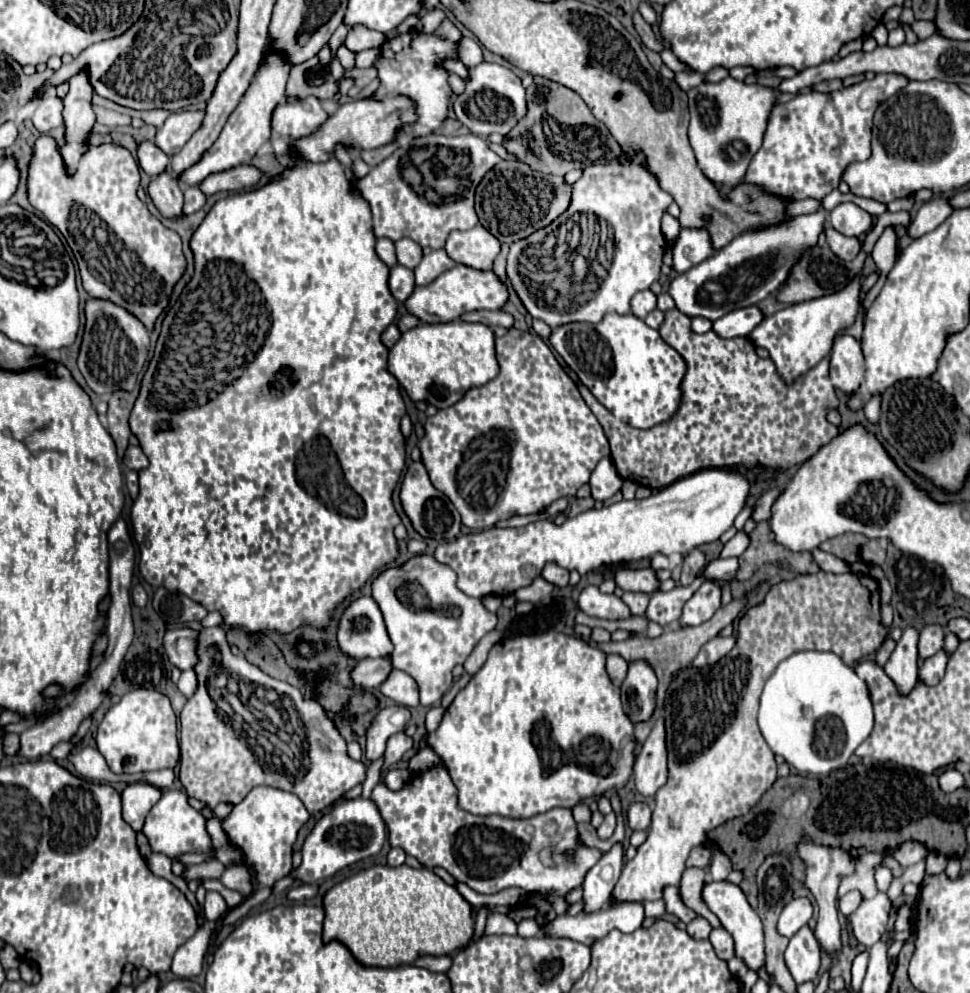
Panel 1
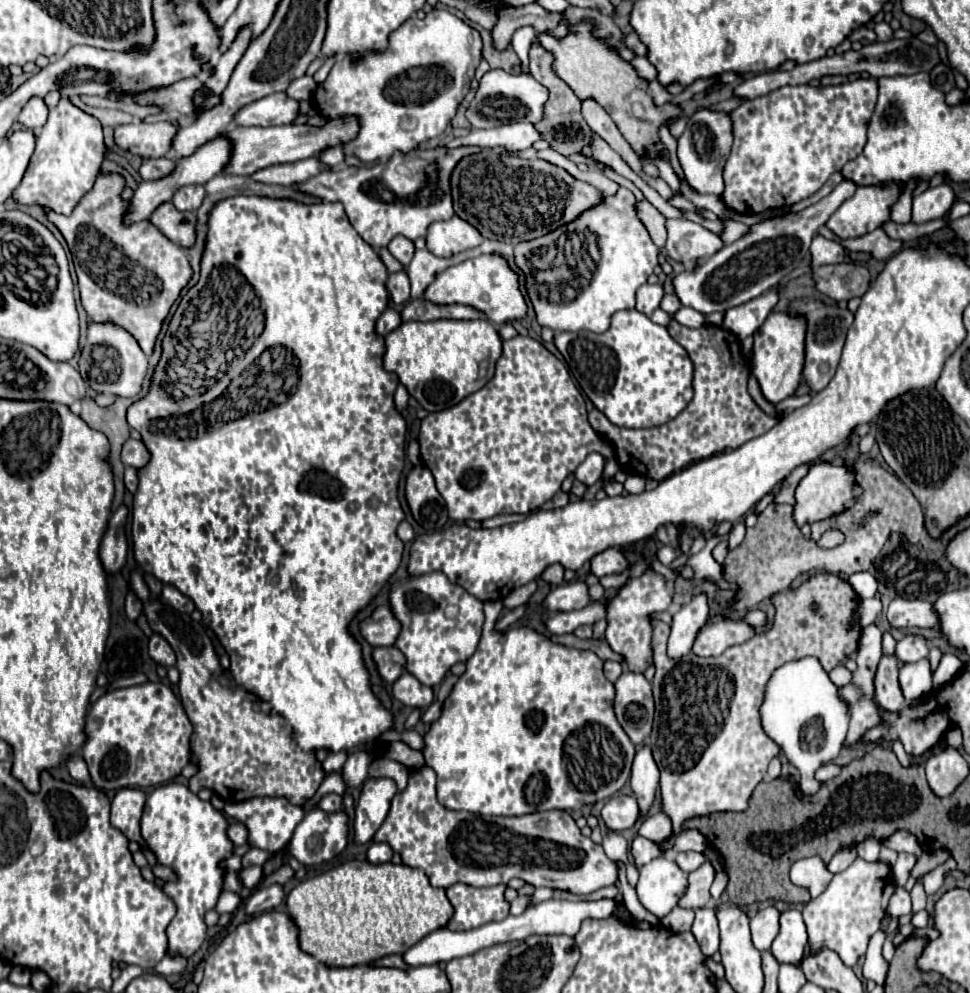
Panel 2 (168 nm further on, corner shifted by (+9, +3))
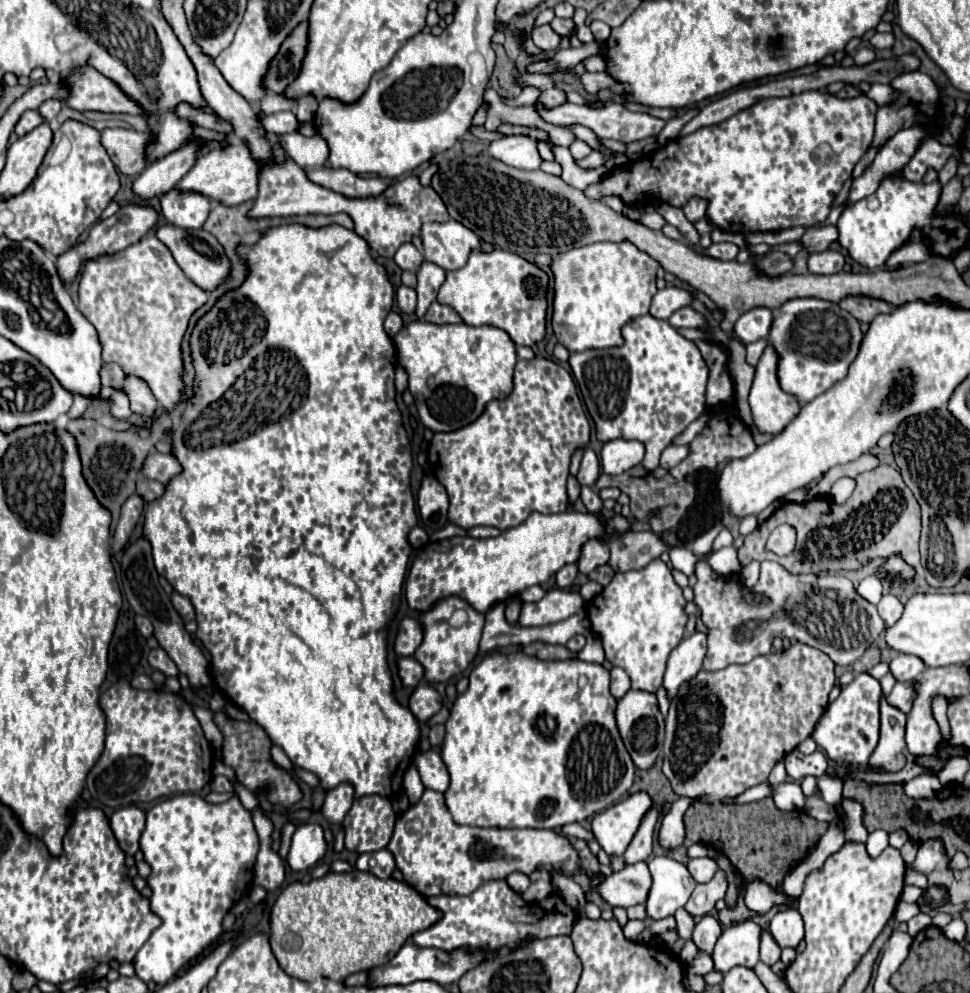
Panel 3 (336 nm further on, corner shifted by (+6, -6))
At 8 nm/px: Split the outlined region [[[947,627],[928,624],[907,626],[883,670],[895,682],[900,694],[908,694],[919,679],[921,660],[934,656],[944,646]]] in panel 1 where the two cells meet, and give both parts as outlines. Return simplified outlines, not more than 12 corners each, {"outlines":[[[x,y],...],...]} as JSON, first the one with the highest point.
{"outlines":[[[920,627],[918,652],[921,660],[944,646],[947,627]],[[907,626],[883,670],[900,694],[919,679],[920,627]]]}

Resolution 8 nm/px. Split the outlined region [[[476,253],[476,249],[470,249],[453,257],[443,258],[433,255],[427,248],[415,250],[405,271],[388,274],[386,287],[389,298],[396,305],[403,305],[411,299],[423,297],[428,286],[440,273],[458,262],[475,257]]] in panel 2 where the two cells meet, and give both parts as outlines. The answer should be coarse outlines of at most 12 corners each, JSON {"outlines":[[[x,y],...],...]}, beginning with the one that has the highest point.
{"outlines":[[[470,249],[453,257],[415,250],[405,268],[411,299],[423,297],[440,273],[458,262],[475,257]],[[405,271],[389,273],[389,298],[396,305],[411,301],[411,284]]]}

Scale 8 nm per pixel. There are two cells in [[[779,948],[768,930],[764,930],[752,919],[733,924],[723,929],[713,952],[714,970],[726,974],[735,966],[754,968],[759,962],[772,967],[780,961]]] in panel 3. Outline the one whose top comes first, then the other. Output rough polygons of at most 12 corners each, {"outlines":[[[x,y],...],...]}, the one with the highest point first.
{"outlines":[[[752,919],[723,929],[714,970],[760,962],[763,928]],[[770,932],[761,935],[760,962],[772,967],[780,961],[779,948]]]}

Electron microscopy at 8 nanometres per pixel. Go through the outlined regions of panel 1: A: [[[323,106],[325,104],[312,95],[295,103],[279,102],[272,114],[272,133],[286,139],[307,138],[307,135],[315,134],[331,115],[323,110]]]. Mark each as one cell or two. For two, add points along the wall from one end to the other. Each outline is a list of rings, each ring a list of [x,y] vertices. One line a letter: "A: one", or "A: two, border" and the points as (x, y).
A: one

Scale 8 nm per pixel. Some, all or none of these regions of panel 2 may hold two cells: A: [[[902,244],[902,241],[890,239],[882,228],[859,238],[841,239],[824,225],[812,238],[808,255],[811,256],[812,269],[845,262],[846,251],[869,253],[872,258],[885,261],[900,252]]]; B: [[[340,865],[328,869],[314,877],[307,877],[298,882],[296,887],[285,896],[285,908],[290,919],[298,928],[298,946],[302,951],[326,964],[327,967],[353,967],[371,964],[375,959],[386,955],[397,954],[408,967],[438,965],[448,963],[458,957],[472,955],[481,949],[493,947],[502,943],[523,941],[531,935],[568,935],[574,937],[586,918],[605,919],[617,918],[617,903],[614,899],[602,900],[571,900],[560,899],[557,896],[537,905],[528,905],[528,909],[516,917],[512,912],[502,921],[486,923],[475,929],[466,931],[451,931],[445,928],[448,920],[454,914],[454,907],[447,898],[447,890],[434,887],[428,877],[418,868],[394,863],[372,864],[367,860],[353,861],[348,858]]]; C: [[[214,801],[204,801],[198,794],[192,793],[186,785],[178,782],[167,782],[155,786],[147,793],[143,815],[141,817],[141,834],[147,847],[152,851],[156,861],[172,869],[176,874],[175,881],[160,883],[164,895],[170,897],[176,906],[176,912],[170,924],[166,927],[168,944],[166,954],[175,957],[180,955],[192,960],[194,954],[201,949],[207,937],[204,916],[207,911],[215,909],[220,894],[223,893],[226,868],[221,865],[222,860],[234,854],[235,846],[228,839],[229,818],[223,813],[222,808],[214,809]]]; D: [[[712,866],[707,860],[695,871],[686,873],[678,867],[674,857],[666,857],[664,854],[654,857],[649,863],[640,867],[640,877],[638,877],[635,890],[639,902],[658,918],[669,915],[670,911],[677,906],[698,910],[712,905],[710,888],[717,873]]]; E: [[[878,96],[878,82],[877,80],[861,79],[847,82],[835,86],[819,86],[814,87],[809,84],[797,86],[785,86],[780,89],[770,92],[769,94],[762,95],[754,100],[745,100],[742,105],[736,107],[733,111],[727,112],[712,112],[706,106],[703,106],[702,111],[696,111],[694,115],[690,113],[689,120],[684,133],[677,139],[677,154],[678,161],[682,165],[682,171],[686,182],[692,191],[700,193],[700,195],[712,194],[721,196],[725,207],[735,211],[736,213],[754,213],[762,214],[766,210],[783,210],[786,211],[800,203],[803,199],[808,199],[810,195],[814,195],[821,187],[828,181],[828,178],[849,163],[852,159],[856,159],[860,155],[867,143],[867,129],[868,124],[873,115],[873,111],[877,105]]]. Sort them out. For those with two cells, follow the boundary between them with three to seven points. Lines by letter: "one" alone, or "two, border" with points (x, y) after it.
A: two, border (817, 234), (836, 241), (846, 250)
B: two, border (444, 928), (441, 927), (428, 932), (412, 944), (402, 955)
C: one
D: two, border (689, 873), (687, 876), (687, 887), (679, 897), (678, 905)
E: two, border (728, 113), (731, 120), (732, 141), (721, 168), (723, 181), (721, 196)

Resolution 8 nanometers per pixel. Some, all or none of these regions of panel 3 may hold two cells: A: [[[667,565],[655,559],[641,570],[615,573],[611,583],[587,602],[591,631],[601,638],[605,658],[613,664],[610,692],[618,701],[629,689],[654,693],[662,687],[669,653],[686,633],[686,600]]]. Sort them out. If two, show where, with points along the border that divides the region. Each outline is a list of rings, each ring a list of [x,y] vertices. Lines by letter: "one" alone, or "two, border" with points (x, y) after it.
A: two, border (613, 667), (620, 667), (628, 675), (631, 688)

